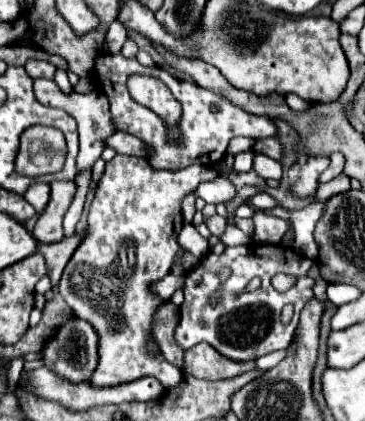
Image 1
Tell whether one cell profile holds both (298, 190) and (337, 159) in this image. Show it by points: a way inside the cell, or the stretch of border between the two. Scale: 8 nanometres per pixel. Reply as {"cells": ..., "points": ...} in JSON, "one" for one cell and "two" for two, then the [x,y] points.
{"cells":"two","points":[[320,184],[321,174],[329,167],[329,157]]}

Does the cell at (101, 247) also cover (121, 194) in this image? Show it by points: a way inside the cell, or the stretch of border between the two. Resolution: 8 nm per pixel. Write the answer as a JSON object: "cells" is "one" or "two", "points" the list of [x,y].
{"cells":"one","points":[[110,252],[113,223]]}

